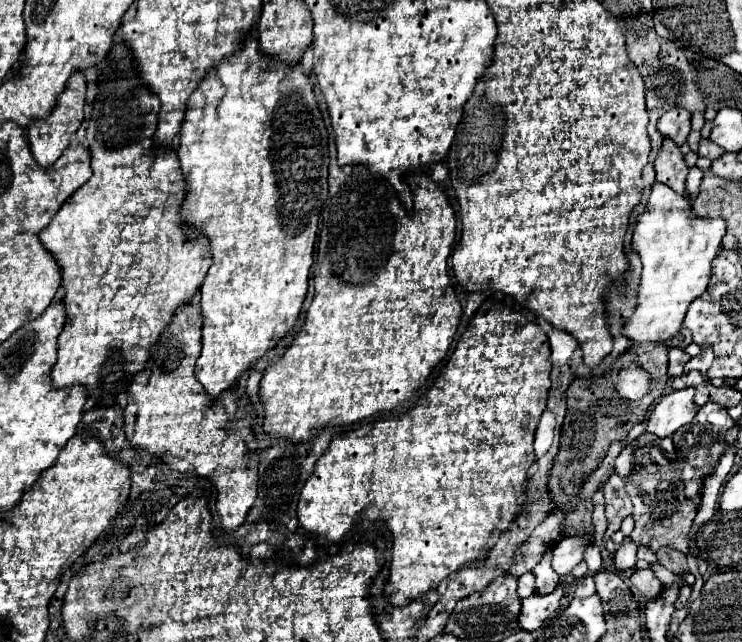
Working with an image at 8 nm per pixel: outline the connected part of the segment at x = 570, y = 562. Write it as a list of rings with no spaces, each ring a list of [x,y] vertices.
[[[562,538],[554,548],[552,548],[552,568],[558,576],[566,576],[572,572],[572,568],[582,560],[582,554],[588,544],[594,540],[582,540],[580,538]]]

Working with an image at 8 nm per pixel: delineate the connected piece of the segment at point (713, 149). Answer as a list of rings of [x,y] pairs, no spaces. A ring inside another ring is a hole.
[[[702,140],[702,142],[700,142],[700,152],[698,152],[698,156],[704,156],[704,158],[714,160],[714,158],[720,158],[722,152],[724,152],[724,150],[718,148],[718,144],[714,144],[712,140]]]

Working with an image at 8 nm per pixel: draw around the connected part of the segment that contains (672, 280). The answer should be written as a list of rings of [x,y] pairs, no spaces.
[[[654,184],[644,212],[632,238],[632,252],[638,252],[642,262],[642,276],[638,288],[638,302],[634,314],[624,322],[622,334],[636,344],[668,342],[680,336],[688,306],[706,292],[712,272],[712,260],[720,252],[724,238],[724,220],[694,218],[692,202],[678,196],[666,184]]]

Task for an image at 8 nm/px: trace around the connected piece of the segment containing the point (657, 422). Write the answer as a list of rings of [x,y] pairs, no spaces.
[[[694,388],[674,390],[662,396],[650,412],[650,418],[646,422],[646,432],[658,438],[668,438],[678,428],[692,422],[698,412],[692,398],[694,398]]]

